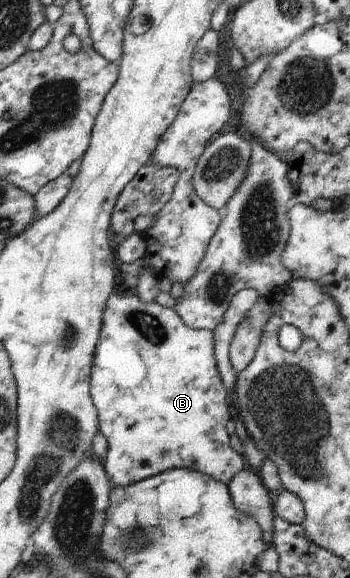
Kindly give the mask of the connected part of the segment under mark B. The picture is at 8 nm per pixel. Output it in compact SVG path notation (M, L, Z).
M111 294L107 298L104 310L104 322L101 322L101 332L93 354L93 366L90 372L90 394L98 412L99 431L107 439L107 456L102 461L105 474L115 487L131 486L146 478L157 476L171 469L185 468L208 474L213 480L228 485L235 474L245 468L246 461L243 455L235 452L229 444L230 436L225 426L231 419L229 414L229 395L219 374L214 357L214 338L212 331L207 329L193 329L187 326L181 317L170 308L165 308L155 301L149 304L142 302L135 294Z

